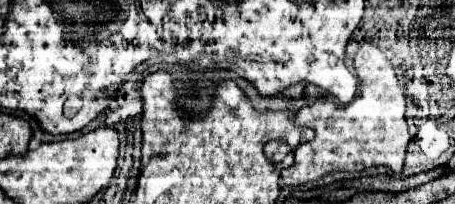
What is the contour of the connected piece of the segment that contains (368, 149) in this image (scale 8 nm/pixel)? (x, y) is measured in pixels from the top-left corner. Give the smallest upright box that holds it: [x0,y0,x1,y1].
[282,41,410,185]

